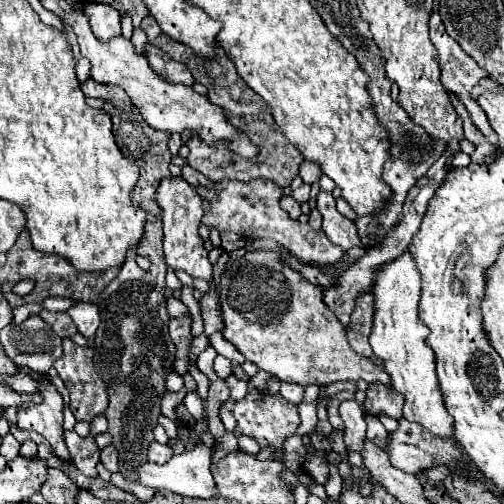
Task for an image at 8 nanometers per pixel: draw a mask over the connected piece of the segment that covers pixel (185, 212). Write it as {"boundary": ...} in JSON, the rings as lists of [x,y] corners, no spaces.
{"boundary":[[[171,176],[171,178],[163,178],[159,182],[155,198],[157,198],[157,202],[161,206],[161,214],[163,214],[163,250],[165,250],[167,266],[181,268],[181,270],[189,272],[191,276],[199,276],[199,278],[209,280],[211,278],[211,264],[207,258],[205,244],[199,236],[199,222],[203,216],[201,196],[181,176],[179,178]]]}

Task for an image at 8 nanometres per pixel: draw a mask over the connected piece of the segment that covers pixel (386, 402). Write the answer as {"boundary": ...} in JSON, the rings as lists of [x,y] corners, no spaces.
{"boundary":[[[381,386],[379,388],[369,388],[367,390],[367,400],[363,404],[367,414],[387,414],[391,418],[401,418],[401,410],[403,410],[405,398],[401,398],[401,394],[397,394],[397,390],[391,390],[391,386]]]}

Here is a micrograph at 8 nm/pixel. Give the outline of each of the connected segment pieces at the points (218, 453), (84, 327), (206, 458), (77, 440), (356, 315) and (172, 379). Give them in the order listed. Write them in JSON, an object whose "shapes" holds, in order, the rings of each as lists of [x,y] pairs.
{"shapes":[[[[225,434],[225,436],[221,436],[221,438],[217,438],[215,440],[215,448],[213,448],[213,462],[217,462],[219,458],[223,458],[227,452],[233,452],[233,450],[237,450],[239,446],[237,446],[237,438],[233,436],[233,434]]],[[[75,302],[67,314],[73,318],[77,330],[87,336],[87,338],[93,338],[95,336],[95,330],[99,326],[99,310],[97,310],[97,304],[87,304],[87,302]]],[[[199,442],[199,444],[195,444],[193,450],[173,456],[167,464],[145,462],[145,466],[141,466],[141,470],[137,470],[137,482],[141,482],[143,486],[151,486],[155,490],[169,490],[169,492],[183,494],[183,496],[213,498],[213,496],[217,496],[217,488],[215,488],[215,480],[211,476],[209,464],[211,464],[211,448],[205,446],[203,442]]],[[[65,430],[65,444],[71,454],[71,462],[89,478],[97,476],[97,462],[99,462],[99,446],[93,436],[79,436],[75,430]]],[[[363,292],[359,294],[355,302],[355,310],[351,314],[351,322],[347,326],[347,342],[349,346],[361,354],[361,356],[371,356],[371,346],[367,342],[369,332],[371,332],[371,314],[373,314],[373,294]]],[[[166,371],[165,382],[166,388],[170,392],[178,392],[184,386],[183,378],[173,371]]]]}

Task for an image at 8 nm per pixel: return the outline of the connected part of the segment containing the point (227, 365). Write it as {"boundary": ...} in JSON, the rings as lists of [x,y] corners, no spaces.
{"boundary":[[[217,354],[213,367],[215,368],[215,372],[217,372],[219,378],[226,379],[233,374],[233,370],[231,370],[231,360],[227,360],[227,358],[221,356],[221,354]]]}

